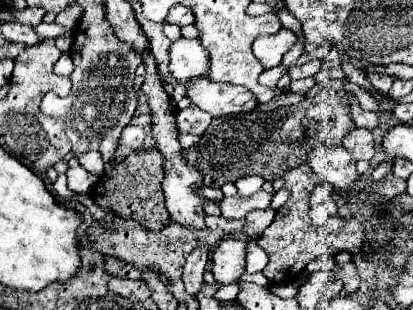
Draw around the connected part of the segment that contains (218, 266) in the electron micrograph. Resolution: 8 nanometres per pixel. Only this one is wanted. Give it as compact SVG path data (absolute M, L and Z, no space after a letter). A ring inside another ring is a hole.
M224 239L212 253L212 273L220 283L236 283L246 265L246 243L240 239Z

